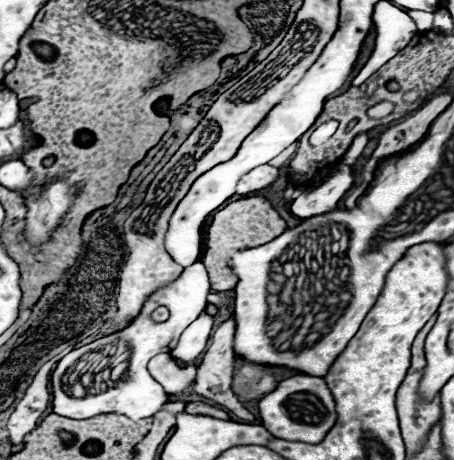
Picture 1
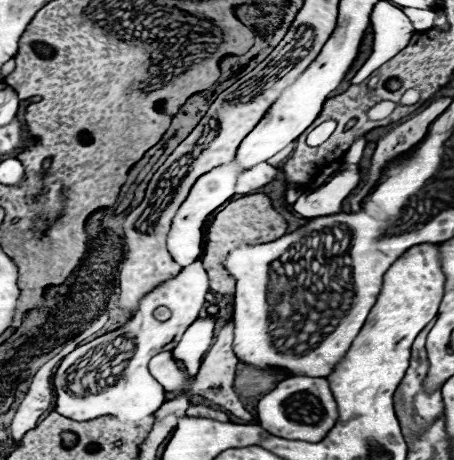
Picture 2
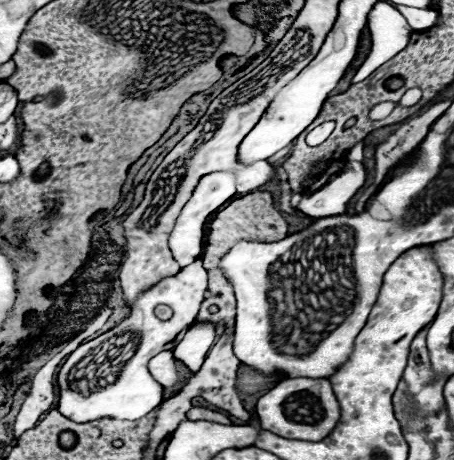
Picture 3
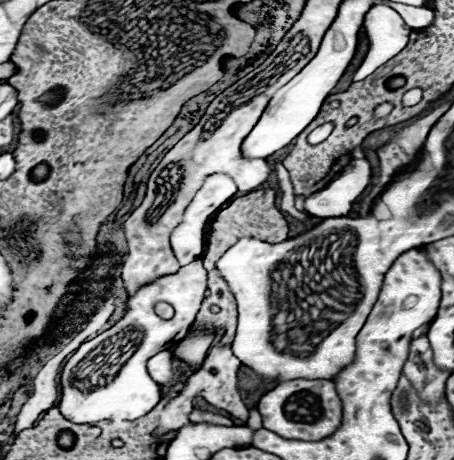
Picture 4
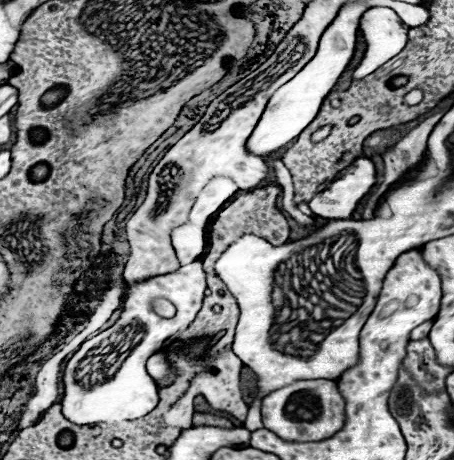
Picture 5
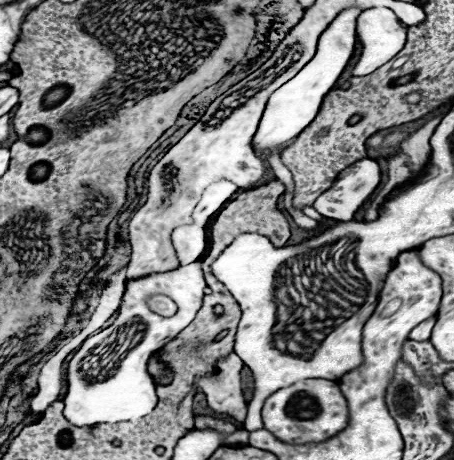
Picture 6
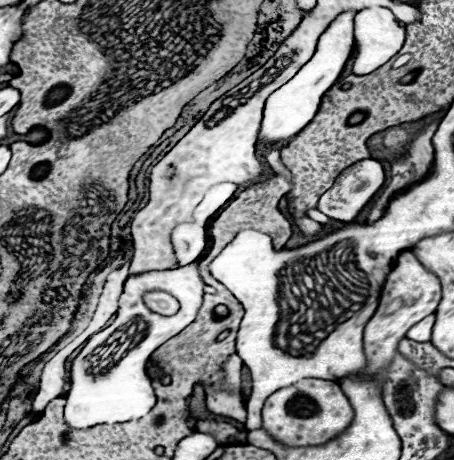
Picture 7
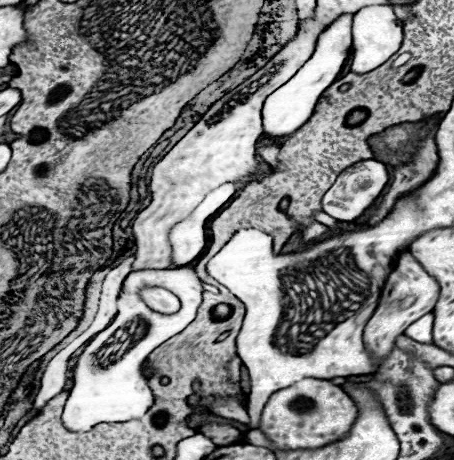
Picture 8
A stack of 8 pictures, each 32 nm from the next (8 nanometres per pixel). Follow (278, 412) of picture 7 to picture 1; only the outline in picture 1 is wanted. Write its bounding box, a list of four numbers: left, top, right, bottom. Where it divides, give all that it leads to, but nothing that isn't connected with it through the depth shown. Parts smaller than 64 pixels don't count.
[258,376,336,444]

